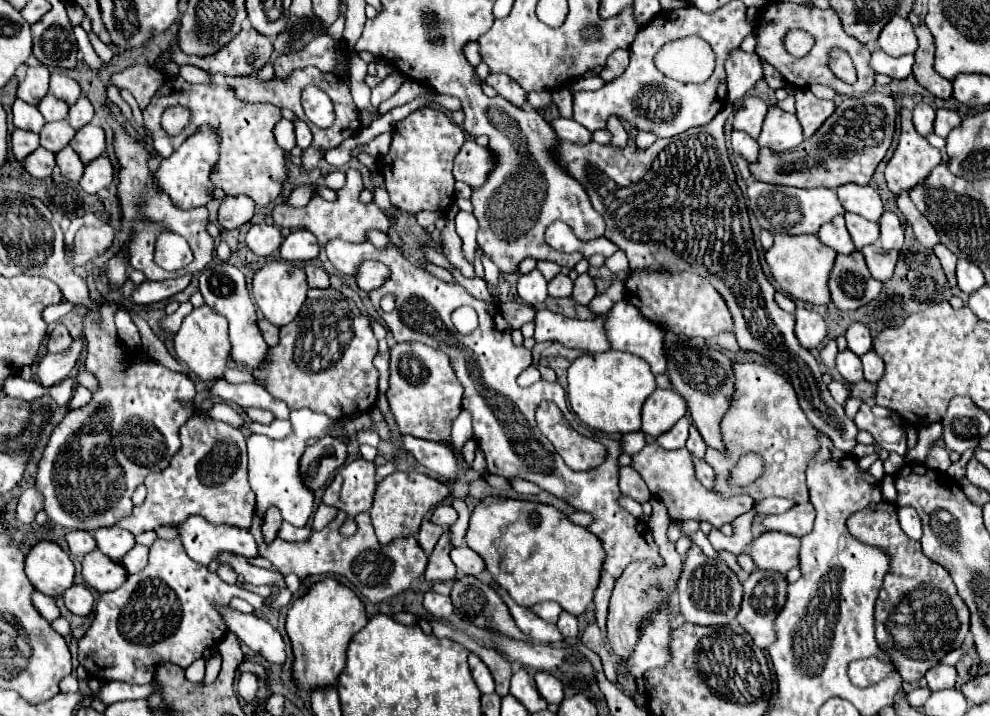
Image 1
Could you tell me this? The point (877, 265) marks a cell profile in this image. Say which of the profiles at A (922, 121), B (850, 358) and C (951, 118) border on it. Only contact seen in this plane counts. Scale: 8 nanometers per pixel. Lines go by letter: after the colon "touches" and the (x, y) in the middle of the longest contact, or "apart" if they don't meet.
A: apart
B: apart
C: apart

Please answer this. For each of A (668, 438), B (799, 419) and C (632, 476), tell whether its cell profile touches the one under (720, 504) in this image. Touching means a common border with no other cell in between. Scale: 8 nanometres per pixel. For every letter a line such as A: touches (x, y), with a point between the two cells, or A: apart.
A: touches (667, 448)
B: touches (734, 495)
C: touches (642, 478)

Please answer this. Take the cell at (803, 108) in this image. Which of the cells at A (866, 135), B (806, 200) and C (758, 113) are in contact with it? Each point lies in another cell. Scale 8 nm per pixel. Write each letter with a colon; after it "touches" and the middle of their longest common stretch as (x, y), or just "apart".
A: touches (822, 125)
B: apart
C: apart

